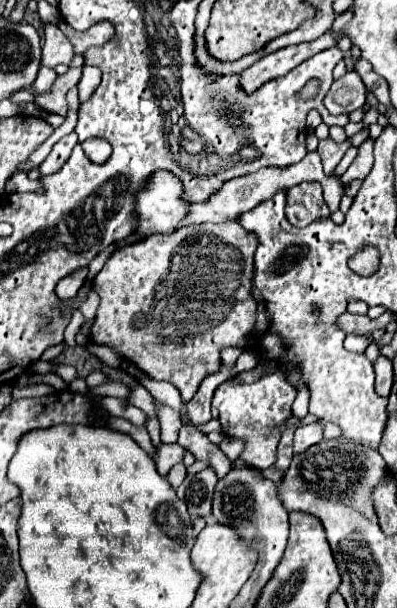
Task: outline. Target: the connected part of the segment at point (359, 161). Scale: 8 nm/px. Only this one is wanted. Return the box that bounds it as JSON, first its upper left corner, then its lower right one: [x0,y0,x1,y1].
[343,140,374,184]

